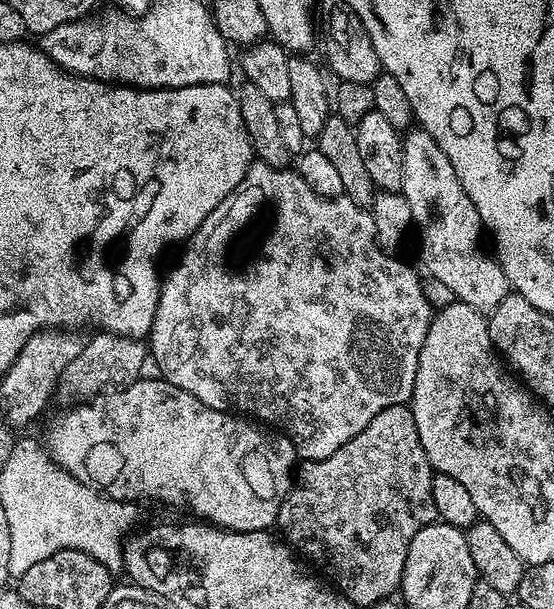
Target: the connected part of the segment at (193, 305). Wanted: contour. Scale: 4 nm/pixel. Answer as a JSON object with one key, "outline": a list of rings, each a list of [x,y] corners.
{"outline":[[[254,162],[250,164],[243,182],[239,182],[237,191],[223,198],[223,202],[207,214],[192,236],[184,241],[181,250],[177,265],[169,273],[164,273],[159,306],[147,337],[151,354],[155,362],[159,362],[160,379],[171,382],[171,386],[179,386],[179,390],[187,390],[187,394],[195,394],[203,406],[211,406],[216,412],[244,414],[262,425],[280,430],[293,444],[302,461],[331,458],[331,454],[335,454],[343,442],[351,442],[351,438],[355,438],[355,434],[359,434],[359,430],[363,430],[363,426],[367,426],[379,410],[412,401],[419,350],[423,350],[423,338],[427,338],[435,312],[427,298],[423,298],[422,277],[417,276],[418,269],[397,260],[401,258],[394,258],[377,245],[372,211],[361,208],[344,195],[328,200],[315,194],[315,190],[311,190],[311,186],[307,186],[296,171]]]}

